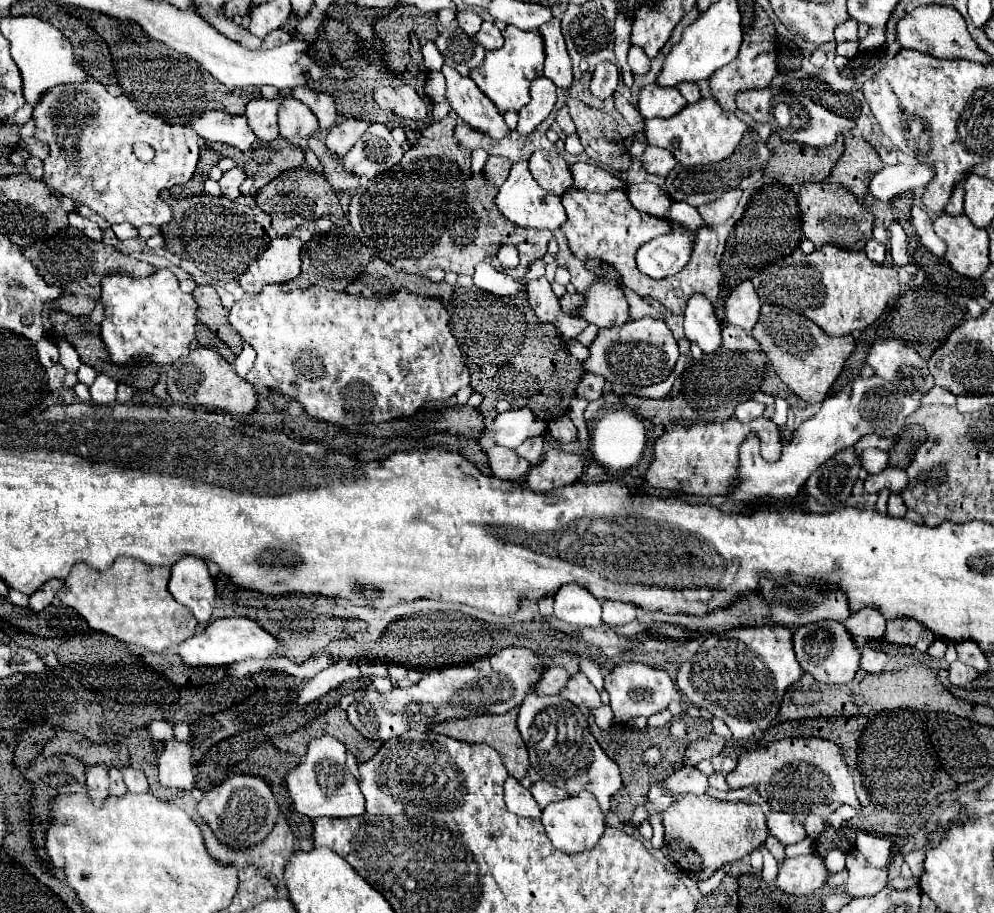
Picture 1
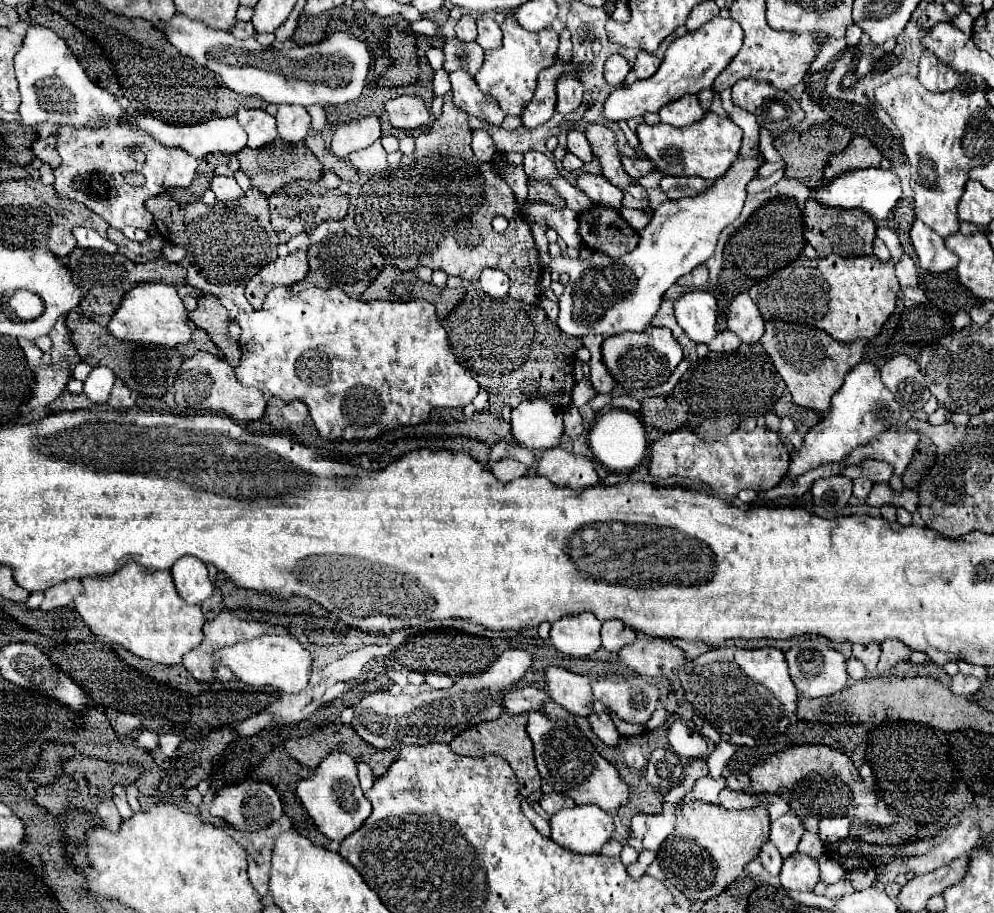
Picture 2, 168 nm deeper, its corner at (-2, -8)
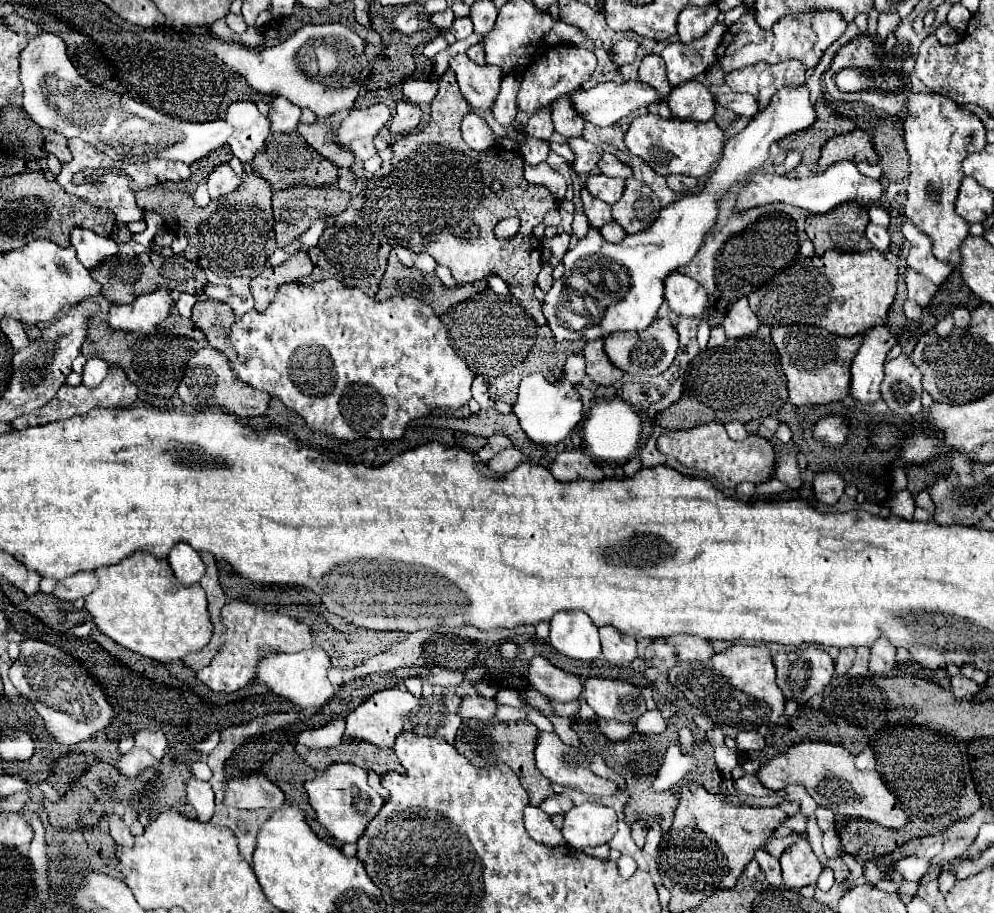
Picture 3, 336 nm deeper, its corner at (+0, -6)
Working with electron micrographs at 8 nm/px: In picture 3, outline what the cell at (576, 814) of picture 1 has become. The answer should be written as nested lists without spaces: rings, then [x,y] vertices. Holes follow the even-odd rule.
[[[583,803],[565,813],[561,833],[565,843],[579,851],[597,847],[611,841],[617,833],[617,815],[601,803]]]

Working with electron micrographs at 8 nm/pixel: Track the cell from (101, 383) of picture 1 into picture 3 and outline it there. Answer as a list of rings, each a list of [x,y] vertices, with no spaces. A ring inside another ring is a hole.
[[[89,359],[85,369],[83,369],[83,385],[93,389],[105,379],[107,373],[109,373],[109,363],[107,361],[103,361],[103,359]]]

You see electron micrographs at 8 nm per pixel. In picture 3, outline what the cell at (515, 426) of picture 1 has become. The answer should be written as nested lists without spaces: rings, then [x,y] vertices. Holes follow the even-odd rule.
[[[533,373],[519,383],[517,403],[513,405],[513,413],[519,417],[521,429],[533,443],[557,445],[569,435],[569,431],[581,419],[581,401],[579,401],[577,387],[571,385],[569,381],[549,383],[543,375]]]

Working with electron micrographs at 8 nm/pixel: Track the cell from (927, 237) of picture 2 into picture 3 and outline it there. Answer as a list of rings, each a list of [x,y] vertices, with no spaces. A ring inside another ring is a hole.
[[[913,223],[903,225],[903,235],[911,243],[907,265],[911,269],[919,271],[921,275],[925,275],[927,279],[931,279],[935,285],[941,285],[947,279],[947,275],[953,271],[953,265],[947,261],[939,261],[933,255],[931,237],[925,235],[923,231],[917,231],[917,227]]]

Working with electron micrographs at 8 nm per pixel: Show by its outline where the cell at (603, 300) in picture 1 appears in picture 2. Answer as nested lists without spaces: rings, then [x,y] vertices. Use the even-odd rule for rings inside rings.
[[[757,151],[757,157],[737,157],[733,167],[729,167],[721,179],[715,179],[715,183],[705,191],[695,197],[685,197],[685,199],[667,199],[659,209],[653,211],[653,219],[645,229],[639,231],[639,243],[633,251],[625,253],[621,259],[605,257],[605,253],[593,251],[587,259],[569,259],[567,261],[567,275],[569,281],[565,285],[563,295],[559,297],[559,317],[557,317],[557,327],[573,337],[585,337],[585,335],[603,335],[611,337],[623,331],[645,331],[659,311],[659,305],[663,301],[665,291],[683,275],[693,271],[697,265],[705,263],[715,247],[721,231],[737,219],[737,215],[743,209],[745,197],[747,197],[747,183],[757,177],[759,167],[765,163],[761,151]]]

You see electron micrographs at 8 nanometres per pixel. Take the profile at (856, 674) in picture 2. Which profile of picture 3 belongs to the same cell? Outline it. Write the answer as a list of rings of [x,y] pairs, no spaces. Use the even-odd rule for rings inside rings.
[[[851,647],[849,649],[841,649],[839,657],[835,659],[835,673],[837,675],[845,675],[851,669],[853,661],[855,661],[855,649],[851,649]]]

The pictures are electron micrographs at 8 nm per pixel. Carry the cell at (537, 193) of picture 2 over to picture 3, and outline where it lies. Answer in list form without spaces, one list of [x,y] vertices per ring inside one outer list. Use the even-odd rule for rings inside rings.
[[[449,69],[439,79],[439,93],[431,103],[431,121],[421,133],[409,133],[405,137],[399,137],[393,143],[393,159],[383,161],[381,169],[373,175],[379,179],[369,179],[371,183],[363,185],[361,189],[361,215],[355,219],[353,225],[329,229],[321,235],[319,243],[309,251],[309,257],[313,261],[313,281],[321,279],[337,279],[343,281],[345,277],[345,259],[359,259],[359,245],[373,247],[377,245],[377,229],[385,227],[389,233],[387,239],[389,245],[401,245],[405,249],[411,249],[413,253],[427,253],[431,255],[437,265],[445,265],[453,271],[453,277],[459,283],[471,283],[477,279],[483,279],[489,273],[497,273],[511,289],[511,295],[521,301],[525,311],[539,323],[545,325],[545,317],[541,313],[541,303],[535,297],[537,287],[537,275],[541,271],[541,243],[531,235],[531,231],[543,223],[545,215],[559,209],[557,197],[543,185],[533,185],[523,177],[523,159],[515,151],[505,151],[501,147],[489,147],[487,151],[473,151],[465,145],[461,139],[461,121],[469,113],[469,103],[463,99],[455,75]],[[499,179],[507,191],[503,193],[491,193],[491,181]],[[505,217],[521,217],[521,231],[507,241],[501,241],[493,235],[493,227],[505,219]]]

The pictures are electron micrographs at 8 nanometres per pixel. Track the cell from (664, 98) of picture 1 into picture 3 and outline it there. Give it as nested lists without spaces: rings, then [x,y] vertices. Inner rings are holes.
[[[697,79],[675,87],[667,97],[667,105],[679,121],[709,121],[715,113],[711,91]]]

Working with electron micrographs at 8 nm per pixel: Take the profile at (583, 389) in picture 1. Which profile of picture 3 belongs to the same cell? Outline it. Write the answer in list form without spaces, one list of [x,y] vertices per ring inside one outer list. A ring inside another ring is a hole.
[[[603,339],[587,341],[583,355],[587,361],[587,375],[591,377],[591,381],[595,385],[611,387],[623,377],[623,373],[615,365],[611,365],[611,361],[607,359],[607,355],[603,351]]]

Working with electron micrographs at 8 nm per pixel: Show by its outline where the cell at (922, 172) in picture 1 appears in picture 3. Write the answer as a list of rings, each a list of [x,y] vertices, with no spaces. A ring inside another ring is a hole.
[[[839,161],[823,173],[815,173],[815,175],[803,177],[803,179],[791,179],[791,177],[769,175],[769,173],[757,171],[751,177],[751,181],[743,185],[737,207],[739,209],[749,209],[749,207],[763,205],[763,203],[787,201],[787,203],[793,203],[797,207],[807,209],[809,213],[827,213],[827,211],[835,209],[837,205],[849,203],[849,201],[863,201],[865,205],[879,203],[881,197],[883,197],[883,191],[885,191],[885,187],[883,187],[881,179],[873,179],[873,177],[863,175],[853,161]]]

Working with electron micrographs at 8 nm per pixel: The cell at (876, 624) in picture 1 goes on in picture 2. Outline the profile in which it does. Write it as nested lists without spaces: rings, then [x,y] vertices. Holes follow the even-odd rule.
[[[871,643],[871,645],[853,645],[853,657],[857,657],[859,661],[865,663],[867,673],[875,671],[875,665],[879,661],[879,653],[881,653],[881,645]]]

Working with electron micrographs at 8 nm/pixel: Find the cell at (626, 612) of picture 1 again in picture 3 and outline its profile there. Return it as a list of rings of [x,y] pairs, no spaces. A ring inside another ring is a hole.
[[[601,627],[601,647],[603,647],[603,657],[611,665],[619,663],[631,663],[637,657],[637,645],[635,639],[629,635],[619,633],[615,627]]]

